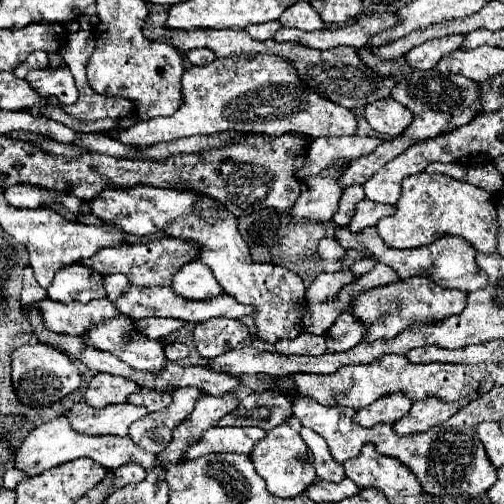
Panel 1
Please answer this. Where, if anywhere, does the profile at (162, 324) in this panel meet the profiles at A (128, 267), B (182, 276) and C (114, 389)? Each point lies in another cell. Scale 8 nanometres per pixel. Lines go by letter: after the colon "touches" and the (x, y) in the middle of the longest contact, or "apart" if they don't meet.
A: apart
B: apart
C: apart

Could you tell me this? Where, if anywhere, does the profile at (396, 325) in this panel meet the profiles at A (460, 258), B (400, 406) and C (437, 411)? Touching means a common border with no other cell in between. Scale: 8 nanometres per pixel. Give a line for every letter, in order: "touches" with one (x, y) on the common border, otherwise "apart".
A: touches (445, 287)
B: apart
C: apart

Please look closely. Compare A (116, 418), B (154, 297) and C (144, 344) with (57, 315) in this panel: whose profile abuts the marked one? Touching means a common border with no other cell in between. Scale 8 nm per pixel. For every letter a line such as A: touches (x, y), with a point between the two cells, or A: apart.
A: apart
B: touches (117, 309)
C: touches (101, 323)

